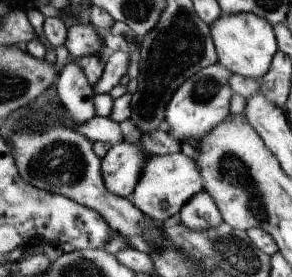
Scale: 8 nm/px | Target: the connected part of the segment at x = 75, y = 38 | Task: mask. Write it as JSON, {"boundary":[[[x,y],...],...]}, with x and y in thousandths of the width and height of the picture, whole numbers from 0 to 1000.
{"boundary":[[[308,72],[236,101],[223,162],[247,206],[274,199],[336,202],[336,191],[349,184],[349,170],[356,170],[336,101]]]}

